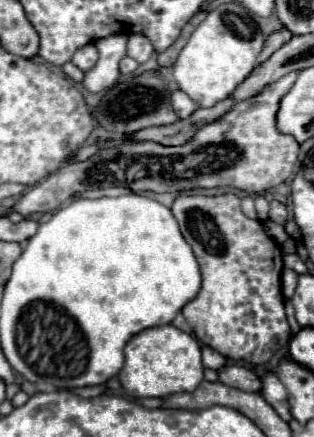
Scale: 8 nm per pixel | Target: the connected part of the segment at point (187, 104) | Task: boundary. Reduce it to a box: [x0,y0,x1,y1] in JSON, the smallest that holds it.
[171,89,197,119]

